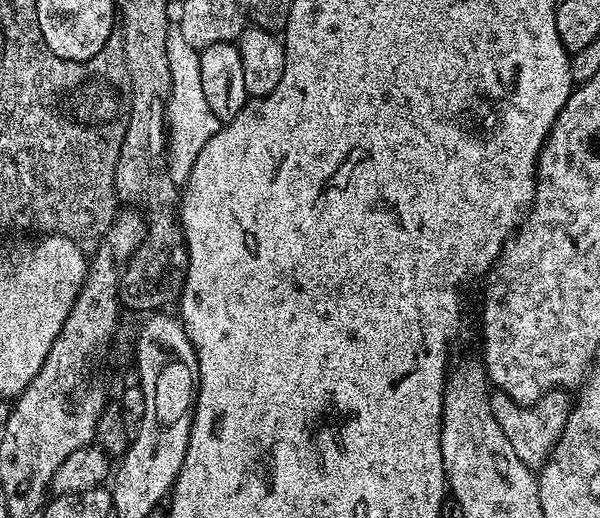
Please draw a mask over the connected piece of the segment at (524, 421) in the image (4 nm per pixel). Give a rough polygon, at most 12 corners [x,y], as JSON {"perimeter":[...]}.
{"perimeter":[[564,388],[528,407],[502,393],[491,412],[531,470],[546,463],[573,406]]}

